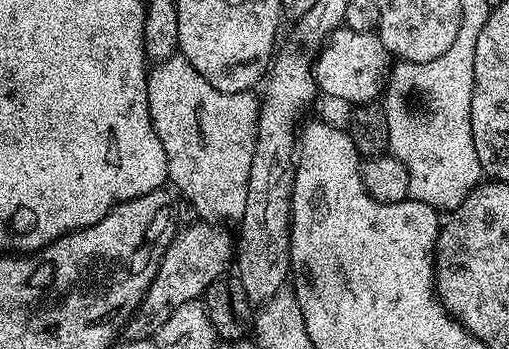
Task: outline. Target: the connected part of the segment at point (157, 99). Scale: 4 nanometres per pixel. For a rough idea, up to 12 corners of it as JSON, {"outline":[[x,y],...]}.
{"outline":[[186,58],[147,73],[166,176],[199,219],[237,223],[257,93]]}

